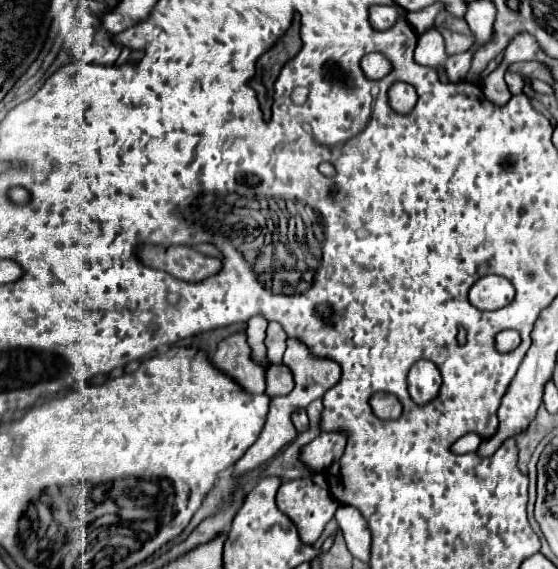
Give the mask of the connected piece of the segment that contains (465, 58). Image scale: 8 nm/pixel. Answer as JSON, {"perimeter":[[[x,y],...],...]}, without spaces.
{"perimeter":[[[466,51],[466,53],[458,53],[458,55],[452,55],[450,59],[442,61],[442,67],[446,69],[446,75],[452,83],[464,81],[464,77],[470,69],[470,59],[472,59],[472,51]]]}

